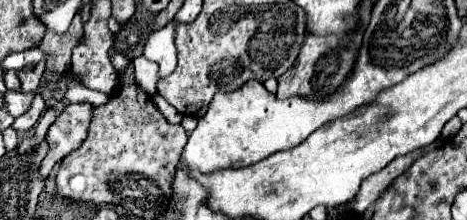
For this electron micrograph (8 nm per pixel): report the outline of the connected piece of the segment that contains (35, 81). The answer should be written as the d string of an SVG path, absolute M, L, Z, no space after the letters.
M41 61L27 72L17 71L21 81L21 93L36 92L45 70L46 63Z

